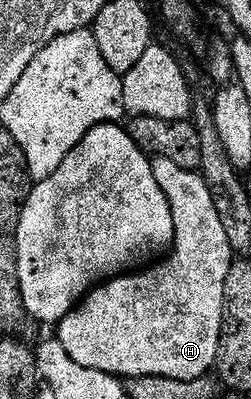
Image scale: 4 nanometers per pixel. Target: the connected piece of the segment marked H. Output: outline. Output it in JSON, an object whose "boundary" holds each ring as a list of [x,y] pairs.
{"boundary":[[[166,158],[153,159],[152,169],[154,178],[158,178],[158,186],[162,186],[162,194],[166,194],[170,202],[170,214],[174,214],[172,247],[170,255],[164,258],[169,260],[161,259],[160,268],[148,266],[135,274],[105,280],[93,288],[70,314],[60,319],[58,339],[66,354],[70,354],[70,358],[74,358],[78,366],[102,370],[117,378],[161,376],[203,380],[216,367],[224,313],[226,274],[230,274],[234,253],[230,238],[226,238],[226,229],[218,219],[214,198],[210,198],[210,190],[199,171],[182,170],[182,166],[177,166]]]}

